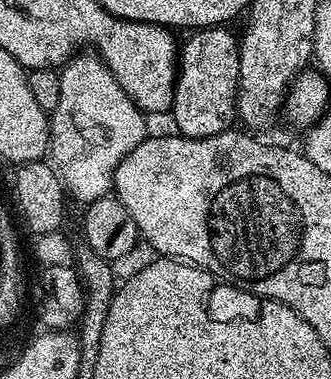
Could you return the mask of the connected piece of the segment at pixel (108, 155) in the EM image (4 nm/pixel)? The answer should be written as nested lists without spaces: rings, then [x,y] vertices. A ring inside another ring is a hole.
[[[82,51],[73,54],[72,58],[59,68],[62,81],[62,94],[58,109],[50,113],[50,159],[54,164],[61,183],[67,194],[72,195],[80,205],[93,203],[113,190],[112,178],[118,165],[149,134],[145,112],[137,107],[131,97],[118,85],[114,73],[105,65],[100,56]]]

